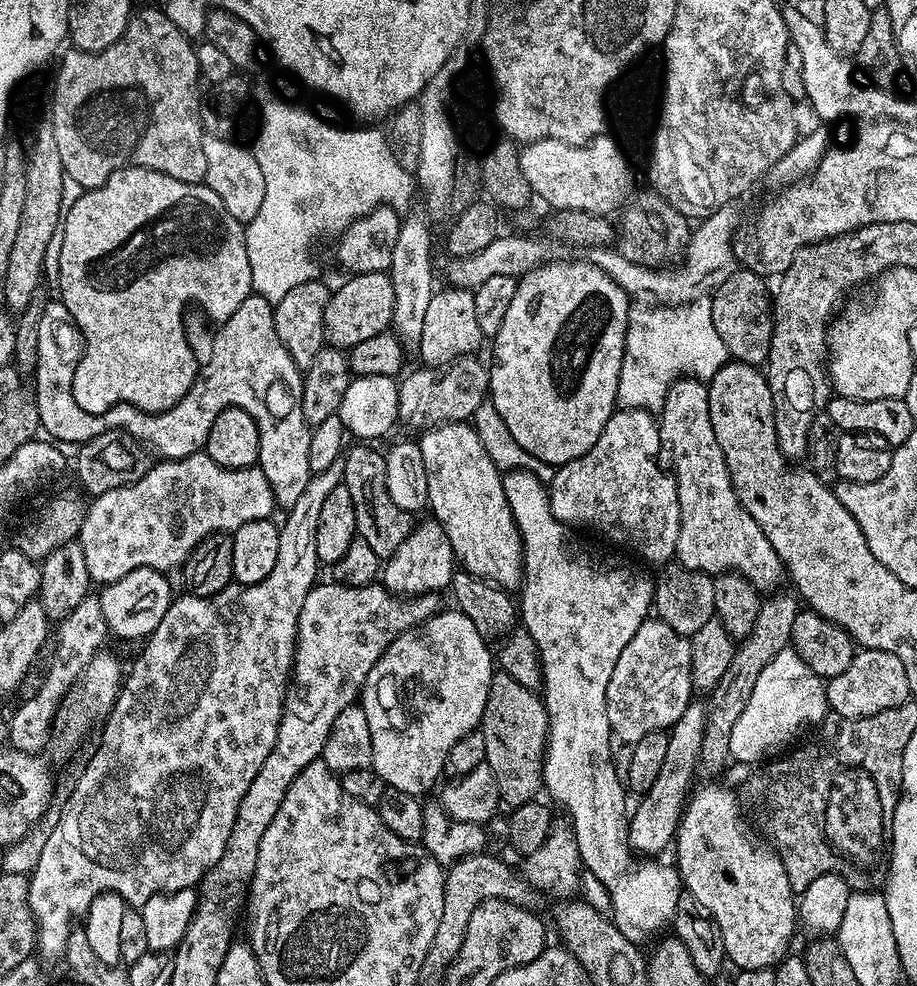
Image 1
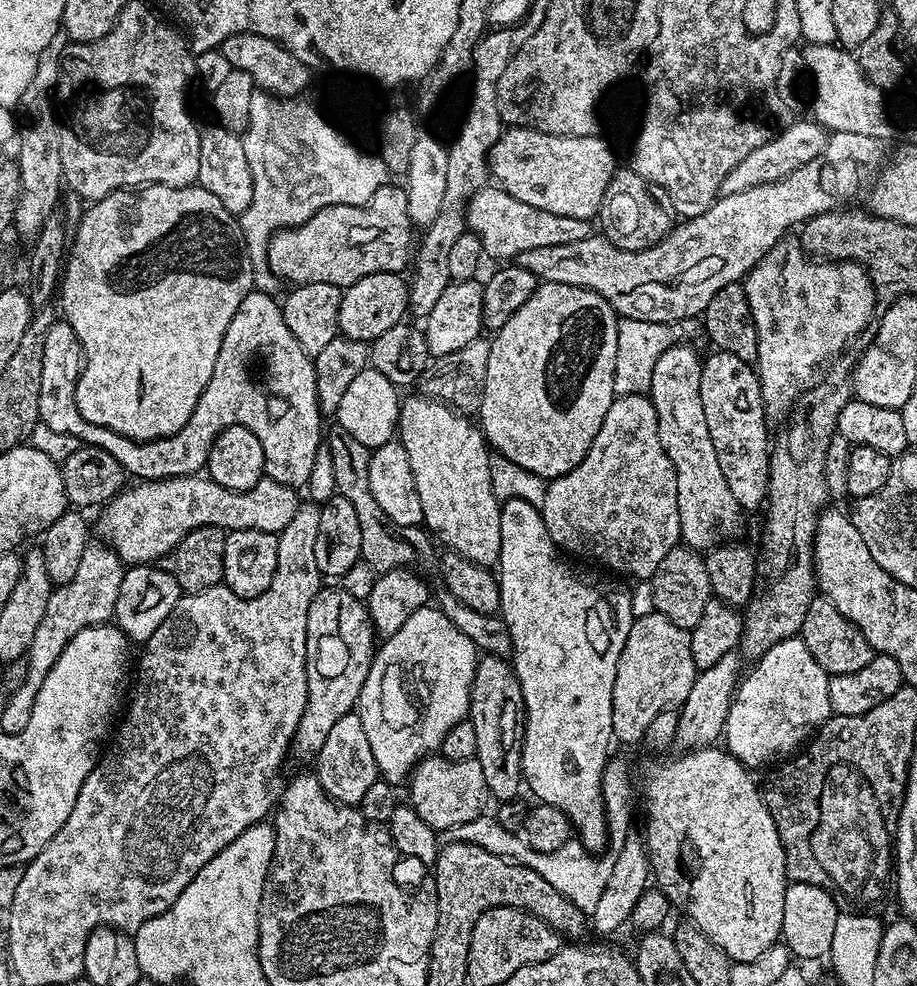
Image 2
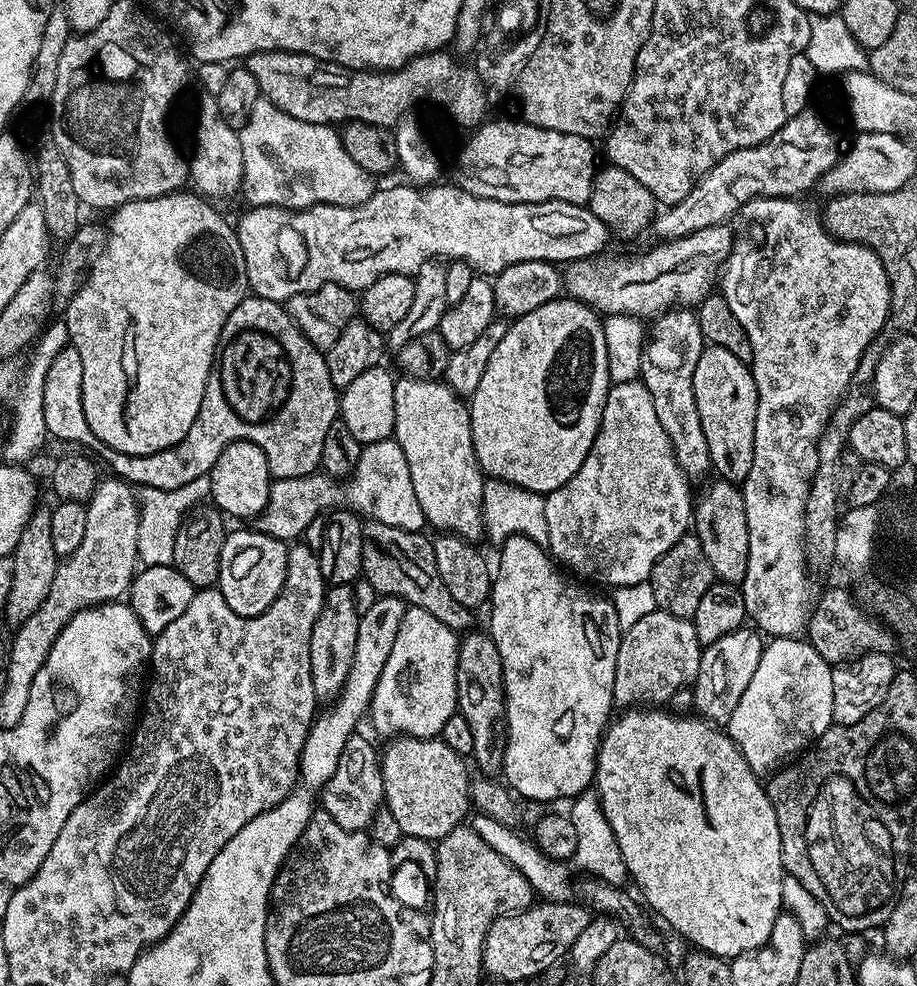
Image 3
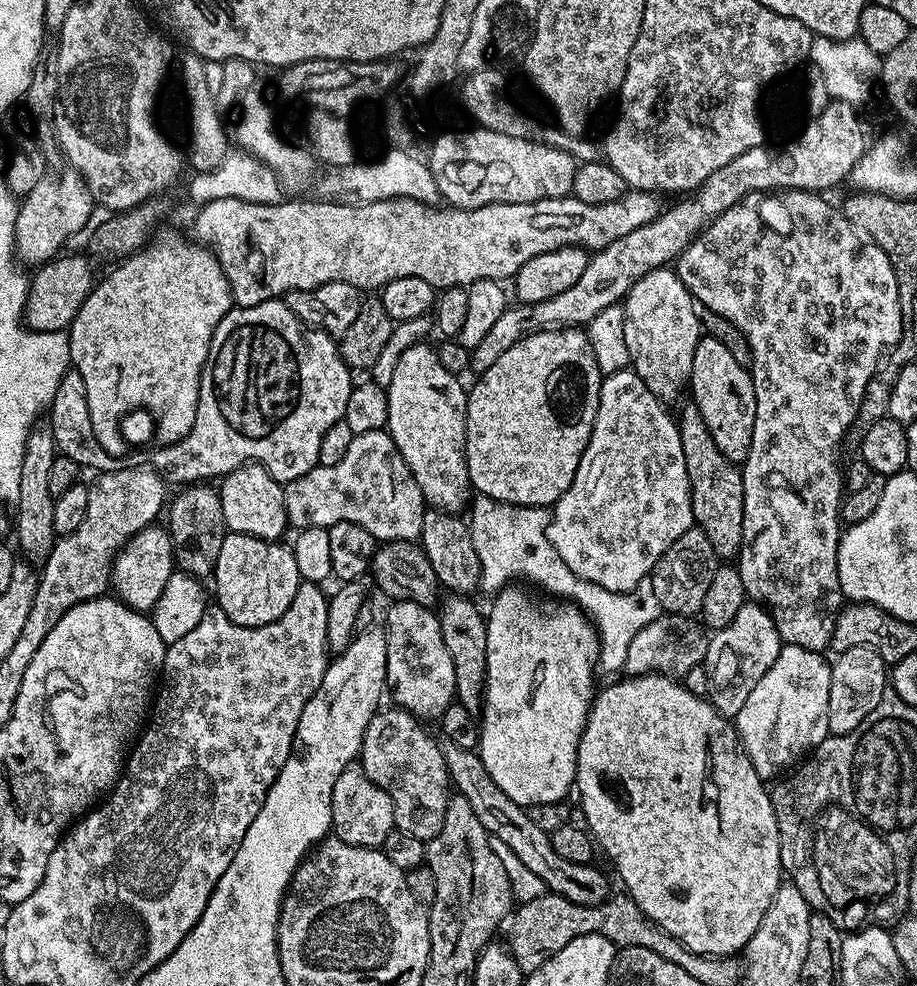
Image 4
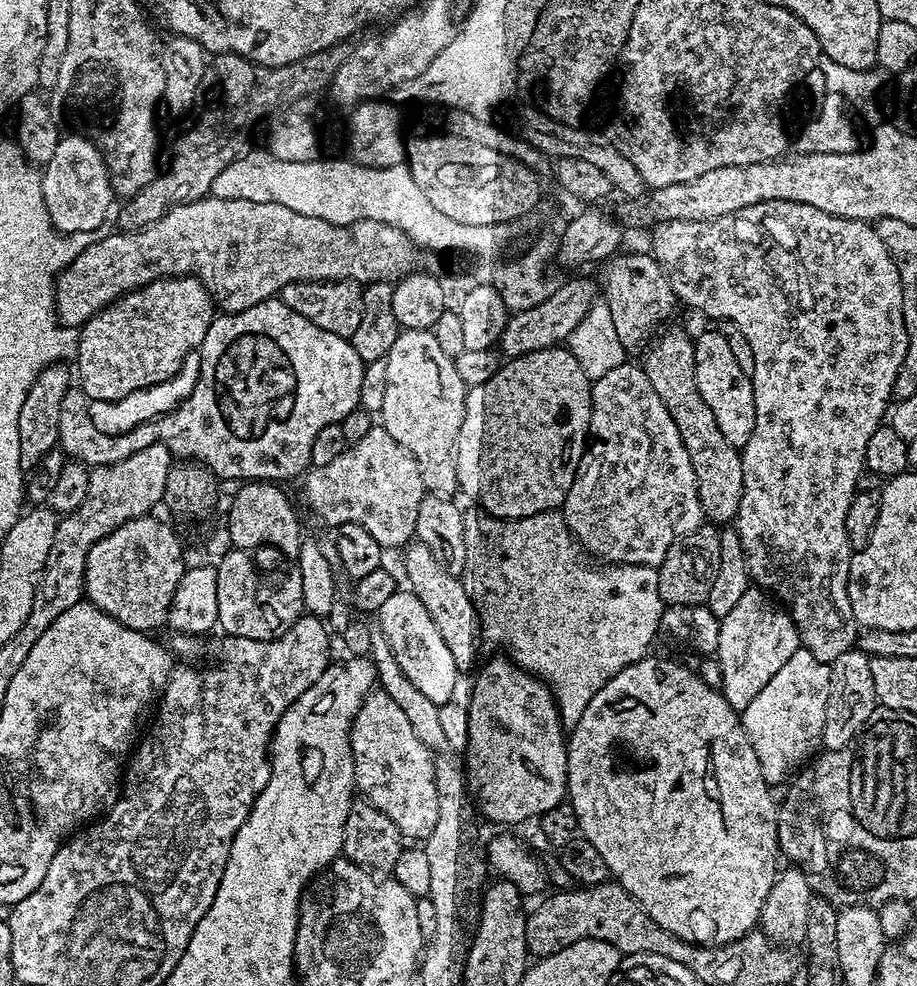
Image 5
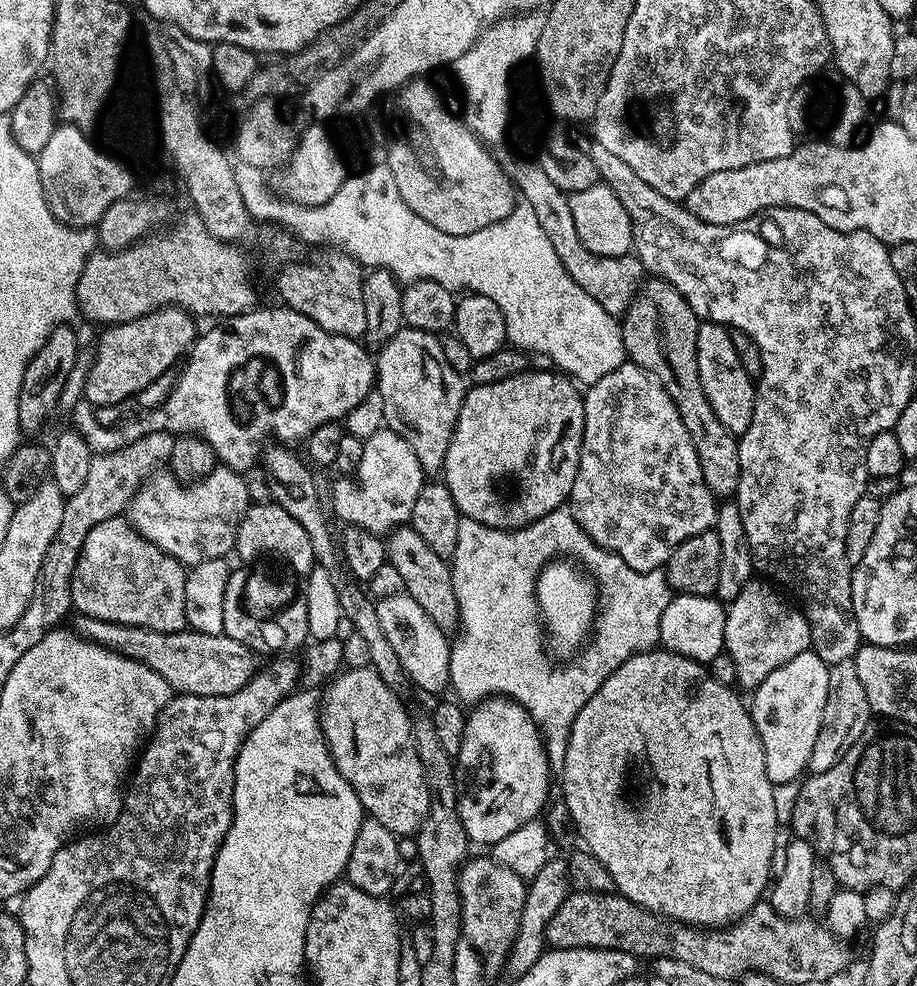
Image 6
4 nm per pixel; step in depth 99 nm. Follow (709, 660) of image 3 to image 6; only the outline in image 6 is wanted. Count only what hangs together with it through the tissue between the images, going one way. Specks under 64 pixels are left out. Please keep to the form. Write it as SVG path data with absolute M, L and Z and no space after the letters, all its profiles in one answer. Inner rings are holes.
M753 578L749 584L742 586L742 594L738 594L738 598L727 605L724 651L730 654L730 658L734 658L734 667L738 669L736 684L741 689L755 690L762 682L766 682L766 678L770 678L770 674L774 674L774 670L778 670L778 666L786 666L790 658L798 658L798 654L811 649L812 635L807 618L799 607L791 608L783 598L785 599L771 583Z

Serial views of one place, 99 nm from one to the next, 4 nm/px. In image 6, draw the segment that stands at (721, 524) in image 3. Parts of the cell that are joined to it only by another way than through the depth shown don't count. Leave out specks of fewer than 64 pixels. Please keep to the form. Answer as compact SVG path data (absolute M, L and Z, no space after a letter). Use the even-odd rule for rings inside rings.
M648 278L622 315L620 329L627 359L658 381L666 394L670 394L682 418L682 426L686 426L686 434L690 434L690 442L694 442L694 454L698 454L698 466L702 466L706 486L717 498L732 498L735 497L740 477L740 446L737 437L726 430L722 422L718 422L718 414L714 414L714 406L710 406L706 390L702 390L702 378L698 378L700 325L696 312L688 305L686 298L682 298L682 294L670 286L670 282Z

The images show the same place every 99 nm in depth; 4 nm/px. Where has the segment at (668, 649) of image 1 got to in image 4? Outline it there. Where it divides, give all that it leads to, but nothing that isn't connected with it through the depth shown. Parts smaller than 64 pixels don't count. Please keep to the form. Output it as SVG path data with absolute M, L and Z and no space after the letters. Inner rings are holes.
M662 614L634 636L627 650L623 669L627 675L671 675L682 678L694 666L703 663L709 637L691 617Z

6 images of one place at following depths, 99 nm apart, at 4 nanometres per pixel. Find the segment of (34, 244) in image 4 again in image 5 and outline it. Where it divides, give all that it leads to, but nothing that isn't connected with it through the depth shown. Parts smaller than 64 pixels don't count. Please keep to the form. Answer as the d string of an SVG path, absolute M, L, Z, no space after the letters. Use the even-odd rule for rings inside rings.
M82 134L75 135L64 136L53 146L48 165L44 172L39 173L40 194L44 199L48 219L57 232L89 234L103 226L108 216L108 207L114 201L114 193L96 145Z

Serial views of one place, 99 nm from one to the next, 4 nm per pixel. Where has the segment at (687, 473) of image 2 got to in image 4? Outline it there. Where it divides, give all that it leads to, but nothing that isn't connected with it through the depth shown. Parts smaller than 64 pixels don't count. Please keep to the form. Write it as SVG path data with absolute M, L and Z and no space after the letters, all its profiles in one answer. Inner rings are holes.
M665 266L648 271L642 278L636 280L624 298L622 307L623 334L632 370L646 382L647 388L661 400L661 403L671 404L670 402L679 398L683 390L685 393L691 381L694 351L704 334L702 320L699 311L696 312L697 305L692 293L678 278L676 272Z

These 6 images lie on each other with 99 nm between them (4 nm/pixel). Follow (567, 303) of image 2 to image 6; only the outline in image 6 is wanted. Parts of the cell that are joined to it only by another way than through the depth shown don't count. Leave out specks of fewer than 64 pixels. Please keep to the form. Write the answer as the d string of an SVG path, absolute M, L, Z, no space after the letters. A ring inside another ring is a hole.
M529 370L519 372L510 378L502 378L502 382L478 384L465 391L464 401L456 419L456 429L452 431L450 446L446 450L446 458L442 469L442 483L450 490L456 508L460 511L463 519L474 518L474 522L482 522L482 526L515 530L524 528L527 524L532 524L536 520L547 518L552 511L561 507L571 497L574 478L578 474L580 447L584 441L584 397L581 389L567 375L556 370L551 371L535 372L535 370Z

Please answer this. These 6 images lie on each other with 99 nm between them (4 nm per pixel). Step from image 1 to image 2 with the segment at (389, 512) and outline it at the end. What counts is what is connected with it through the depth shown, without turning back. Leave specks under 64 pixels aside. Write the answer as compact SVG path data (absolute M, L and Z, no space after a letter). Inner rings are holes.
M337 423L331 425L332 429L327 429L326 445L330 450L330 455L334 462L334 478L336 479L336 491L341 496L345 496L358 513L358 522L362 526L362 554L360 559L365 560L376 573L388 572L392 568L411 569L412 564L428 564L432 560L432 544L434 540L423 527L420 526L398 526L393 520L389 520L384 515L382 506L374 499L374 494L370 494L370 458L373 449L362 446L362 442L356 441L347 430L342 430L342 426Z

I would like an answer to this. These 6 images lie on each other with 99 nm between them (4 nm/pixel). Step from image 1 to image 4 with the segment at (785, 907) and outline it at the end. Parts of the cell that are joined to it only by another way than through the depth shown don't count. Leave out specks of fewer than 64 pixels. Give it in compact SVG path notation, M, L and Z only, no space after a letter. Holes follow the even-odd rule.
M629 675L623 679L609 688L601 687L595 693L592 707L588 709L588 721L578 742L574 792L575 795L580 795L580 808L584 811L585 820L583 823L593 841L599 847L601 844L605 854L612 859L612 864L624 883L623 891L632 897L651 920L658 922L662 930L703 956L736 956L747 946L750 938L754 938L754 930L758 930L782 883L780 835L769 789L754 770L743 744L740 743L735 723L723 716L707 698L690 694L690 690L686 690L683 683L671 675Z

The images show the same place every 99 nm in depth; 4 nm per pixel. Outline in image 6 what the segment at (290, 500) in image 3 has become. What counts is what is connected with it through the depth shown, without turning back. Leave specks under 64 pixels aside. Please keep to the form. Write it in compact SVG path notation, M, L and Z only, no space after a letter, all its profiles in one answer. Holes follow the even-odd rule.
M379 428L370 439L364 441L362 462L355 473L344 474L332 488L332 508L345 525L362 526L377 534L387 534L395 528L405 527L412 519L418 490L426 482L426 474L418 462L418 454L410 450L406 438L391 428Z

